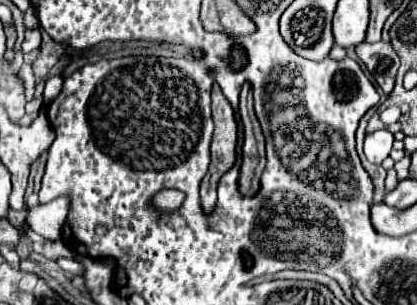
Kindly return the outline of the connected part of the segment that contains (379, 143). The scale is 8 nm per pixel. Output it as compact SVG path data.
M377 130L373 134L367 134L365 136L367 160L373 162L373 164L381 164L389 156L391 144L393 144L393 134L389 130Z

